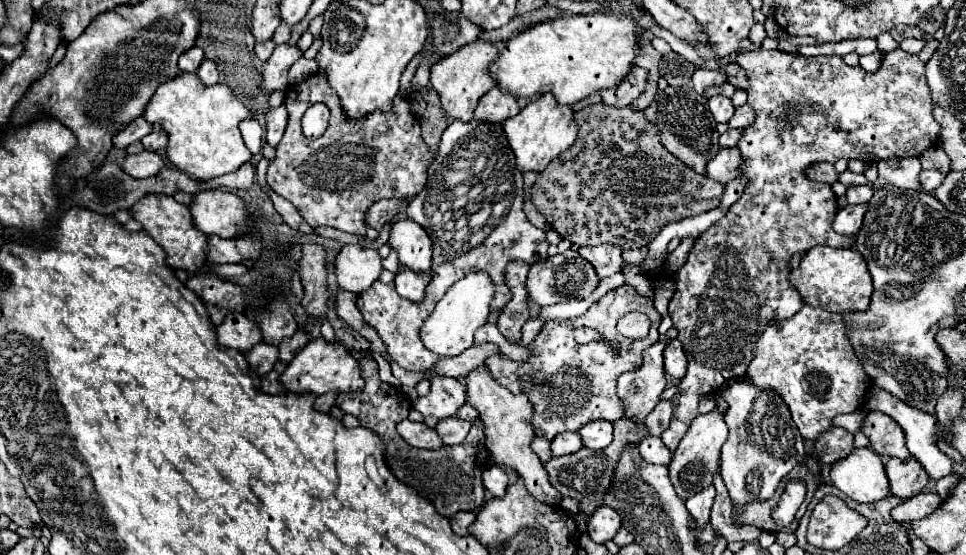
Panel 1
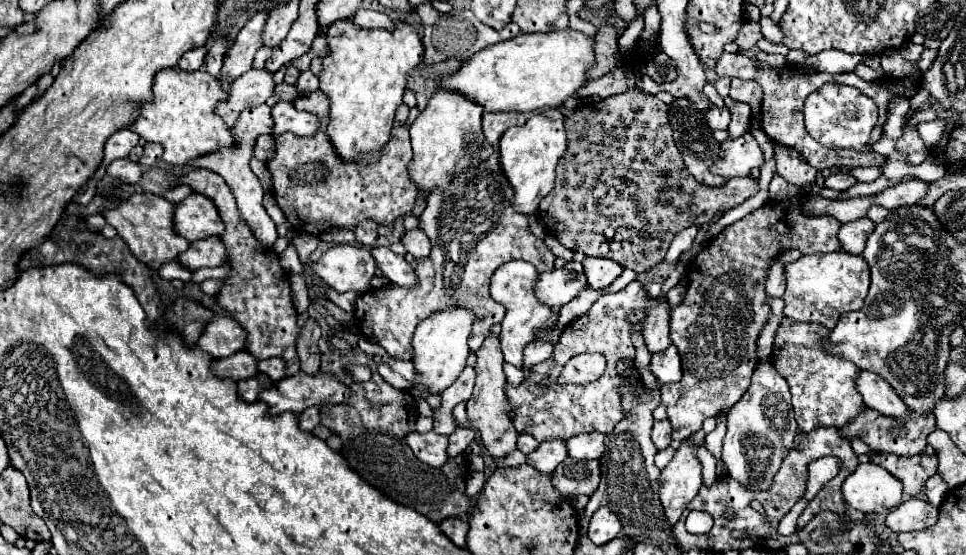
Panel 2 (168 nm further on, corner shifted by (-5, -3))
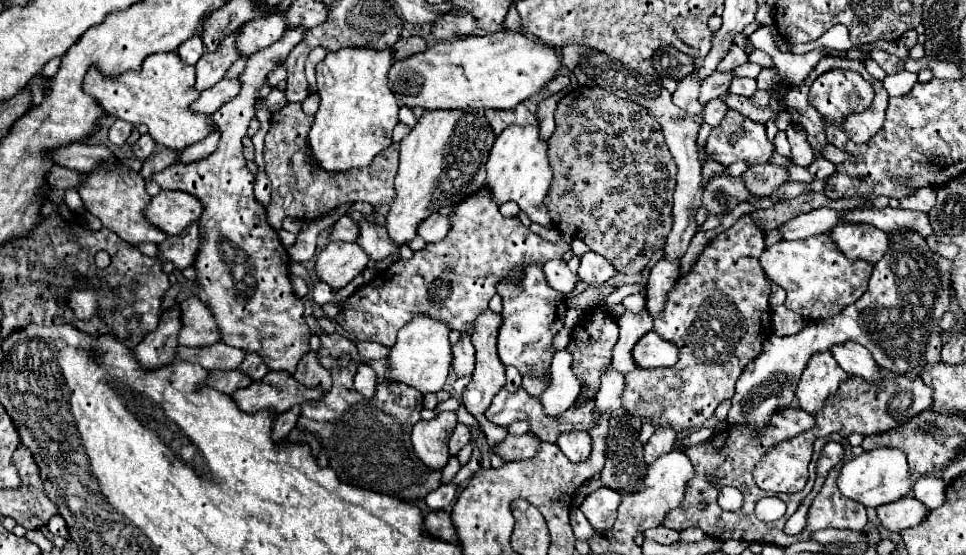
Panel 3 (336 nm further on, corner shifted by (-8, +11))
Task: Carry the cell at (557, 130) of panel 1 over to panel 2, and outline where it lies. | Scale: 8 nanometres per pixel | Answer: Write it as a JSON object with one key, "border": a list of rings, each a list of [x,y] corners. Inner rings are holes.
{"border":[[[548,109],[544,113],[532,115],[526,125],[510,127],[500,139],[500,163],[502,173],[506,175],[510,187],[514,189],[512,207],[522,215],[534,215],[538,211],[538,203],[554,189],[554,169],[558,159],[566,151],[566,131],[564,131],[564,115],[558,109]]]}

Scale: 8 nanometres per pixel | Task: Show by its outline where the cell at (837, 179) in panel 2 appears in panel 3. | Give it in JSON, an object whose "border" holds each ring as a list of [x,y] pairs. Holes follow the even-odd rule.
{"border":[[[815,157],[815,161],[807,167],[809,173],[815,177],[815,179],[829,179],[833,173],[837,173],[835,169],[835,163],[823,159],[823,157]]]}

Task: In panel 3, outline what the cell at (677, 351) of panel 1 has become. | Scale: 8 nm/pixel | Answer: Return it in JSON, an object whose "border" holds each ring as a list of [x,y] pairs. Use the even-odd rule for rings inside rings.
{"border":[[[649,331],[645,337],[641,337],[637,349],[633,349],[633,357],[637,357],[637,365],[645,369],[673,367],[679,361],[679,349],[675,343]]]}

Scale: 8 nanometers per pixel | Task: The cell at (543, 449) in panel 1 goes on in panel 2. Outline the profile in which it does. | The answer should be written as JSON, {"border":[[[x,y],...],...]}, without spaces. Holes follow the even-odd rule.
{"border":[[[526,433],[518,435],[518,449],[520,449],[524,455],[526,455],[526,453],[532,453],[536,447],[538,447],[538,441],[536,441],[532,435],[526,435]]]}

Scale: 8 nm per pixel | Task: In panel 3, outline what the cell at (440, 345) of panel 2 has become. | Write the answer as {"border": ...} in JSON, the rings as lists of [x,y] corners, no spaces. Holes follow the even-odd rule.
{"border":[[[415,315],[399,331],[397,343],[391,347],[391,355],[387,357],[389,359],[387,377],[391,381],[405,381],[407,385],[413,385],[421,393],[437,393],[439,389],[443,389],[453,363],[449,333],[451,329],[443,321],[427,315]]]}

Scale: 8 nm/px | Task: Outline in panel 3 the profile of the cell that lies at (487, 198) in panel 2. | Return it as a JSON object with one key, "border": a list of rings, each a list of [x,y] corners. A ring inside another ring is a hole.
{"border":[[[487,187],[459,201],[447,217],[451,229],[443,241],[425,245],[421,251],[415,251],[409,261],[399,259],[389,269],[375,273],[371,283],[361,285],[345,301],[345,309],[337,315],[337,321],[359,341],[375,341],[393,347],[399,329],[419,313],[437,317],[451,329],[471,335],[475,331],[475,319],[487,309],[499,279],[527,261],[543,265],[551,259],[561,259],[563,253],[571,249],[567,243],[553,245],[535,235],[519,217],[501,215]]]}

